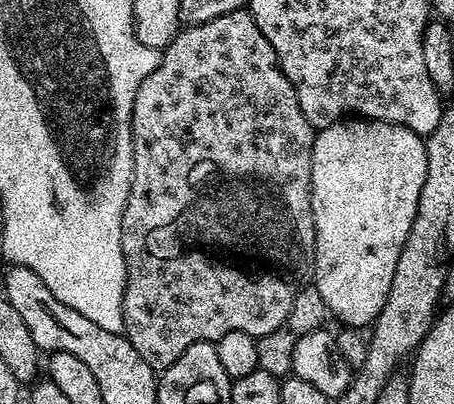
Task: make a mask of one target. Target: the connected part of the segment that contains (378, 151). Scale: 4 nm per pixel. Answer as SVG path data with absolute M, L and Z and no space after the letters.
M346 118L316 133L311 194L317 249L313 255L311 280L319 294L323 294L326 309L332 315L334 312L342 320L342 325L364 329L364 324L365 327L372 325L379 310L383 310L387 290L391 290L391 278L395 278L395 266L399 266L399 254L403 254L403 246L415 222L419 194L426 178L425 140L402 124Z

